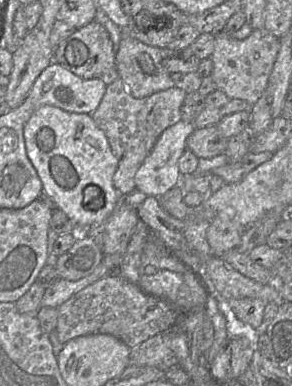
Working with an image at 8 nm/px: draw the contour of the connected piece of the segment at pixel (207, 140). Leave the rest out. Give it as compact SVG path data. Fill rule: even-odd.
M218 126L195 129L187 138L187 149L198 158L212 158L225 152L228 139Z

